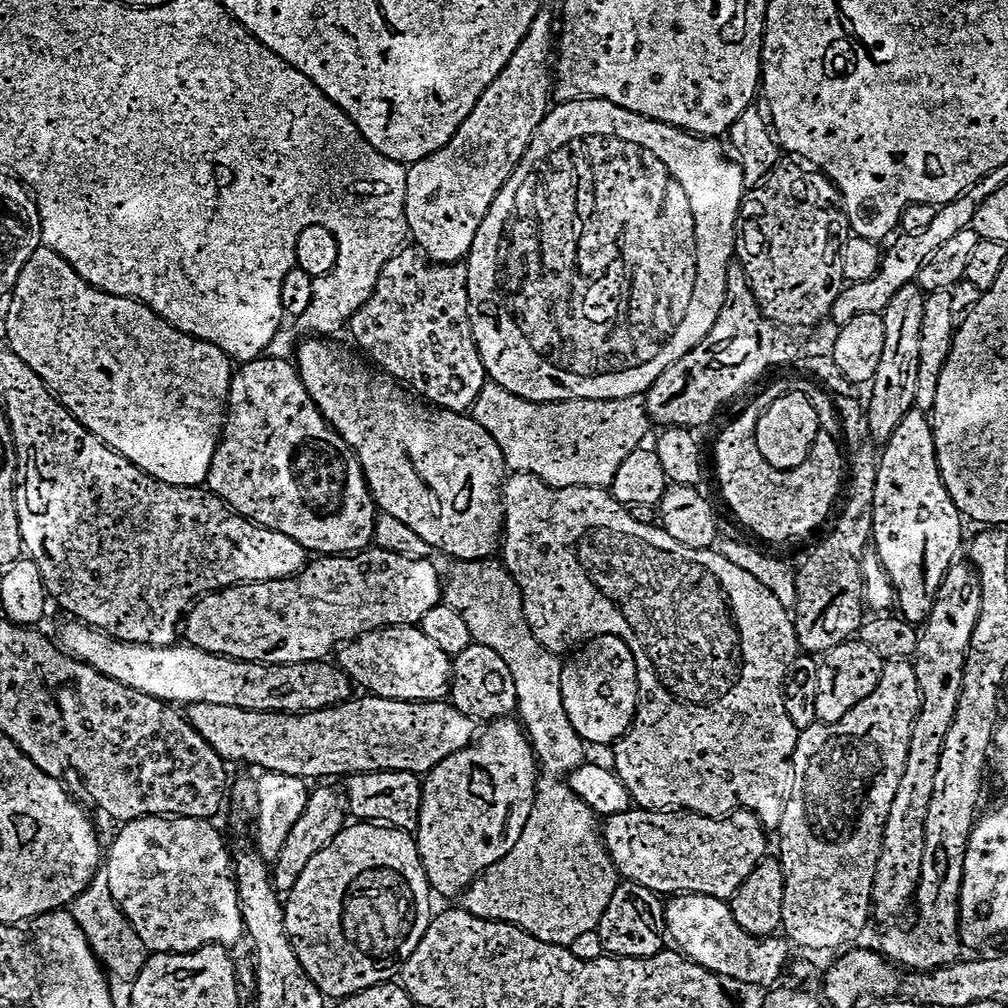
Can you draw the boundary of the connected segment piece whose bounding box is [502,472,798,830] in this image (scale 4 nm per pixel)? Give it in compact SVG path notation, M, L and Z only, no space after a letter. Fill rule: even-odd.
M512 472L502 485L502 552L503 548L504 556L502 555L502 563L508 569L509 574L514 578L514 582L518 586L520 597L522 598L522 606L524 607L524 617L528 624L640 624L640 632L636 632L636 655L633 656L634 666L636 667L636 717L632 720L632 724L628 727L627 732L619 740L615 741L614 749L616 748L616 753L613 754L612 761L610 761L617 778L620 779L622 786L628 791L629 801L637 808L646 808L649 810L683 810L686 812L697 812L700 816L714 816L717 818L743 810L754 813L764 829L779 829L784 802L790 787L792 755L796 749L796 738L798 735L798 731L790 718L786 718L786 706L784 705L784 693L782 691L784 675L788 673L788 667L798 655L796 626L789 609L784 608L782 602L778 602L778 598L774 598L774 594L770 594L770 590L766 590L766 586L762 586L762 582L758 582L758 578L754 578L754 574L742 570L742 566L734 566L734 562L727 560L721 552L716 551L715 547L690 549L686 545L683 545L682 542L676 542L670 534L664 532L655 523L647 524L646 522L638 522L638 518L634 518L631 511L625 505L618 503L614 499L607 487L558 488L553 490L550 485L542 482L534 474L530 474L529 472Z

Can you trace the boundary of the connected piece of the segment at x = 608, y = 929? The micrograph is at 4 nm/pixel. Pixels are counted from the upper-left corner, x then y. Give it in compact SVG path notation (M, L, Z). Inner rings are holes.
M627 882L617 883L614 894L602 914L602 918L594 929L600 936L600 947L609 957L622 960L641 960L647 956L658 954L666 944L664 931L664 904L659 895L650 893L646 886L638 886Z

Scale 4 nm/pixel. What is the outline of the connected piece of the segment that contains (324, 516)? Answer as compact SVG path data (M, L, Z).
M257 358L244 363L232 373L232 381L228 387L228 402L226 405L226 415L224 418L223 429L216 441L214 458L210 458L210 470L206 488L209 488L226 507L229 513L235 514L239 519L255 526L260 530L277 532L278 534L290 538L296 544L300 545L308 554L319 554L320 556L338 556L341 554L355 554L365 551L373 543L372 528L376 525L377 509L374 507L372 493L368 491L368 485L364 482L363 473L359 465L350 462L349 457L339 452L332 445L334 433L328 424L325 423L320 412L313 407L311 400L306 394L304 387L300 382L299 373L291 363L284 360L264 360Z

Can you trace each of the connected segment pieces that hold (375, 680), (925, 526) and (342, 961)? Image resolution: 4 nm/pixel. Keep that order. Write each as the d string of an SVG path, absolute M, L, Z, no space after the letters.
M401 626L398 628L381 628L367 632L349 640L335 653L335 663L349 681L361 684L365 693L381 696L383 700L409 700L415 704L428 704L432 700L444 700L450 692L452 662L449 656L442 654L418 626Z
M913 406L904 415L902 422L894 426L890 438L883 441L878 459L877 481L874 482L871 543L874 546L876 544L874 554L888 572L888 581L892 583L894 604L899 615L920 626L934 606L934 598L938 594L938 586L946 570L957 559L956 551L960 548L960 523L962 523L961 514L954 506L942 482L942 474L938 470L929 413Z
M352 822L341 828L340 833L329 844L322 846L322 850L318 850L318 854L314 854L314 858L310 858L310 862L306 862L302 874L298 874L298 882L294 882L294 886L286 893L286 899L283 901L286 934L294 946L294 954L298 954L298 962L304 968L305 974L312 979L319 992L324 993L325 997L328 998L332 998L332 996L343 998L358 990L366 990L366 986L374 986L384 980L393 979L397 975L400 965L406 958L410 958L414 946L418 946L418 942L428 925L430 919L428 896L430 897L428 879L425 878L422 870L416 841L409 833L399 832L396 828L379 828L373 824Z

